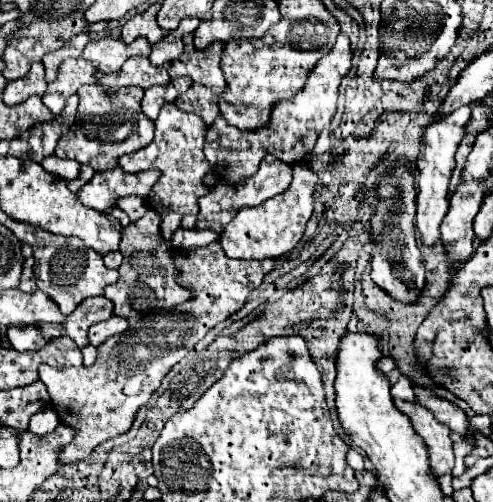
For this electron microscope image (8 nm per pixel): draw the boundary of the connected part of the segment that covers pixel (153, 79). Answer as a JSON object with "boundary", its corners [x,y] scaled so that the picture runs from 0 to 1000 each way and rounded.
{"boundary":[[[268,114],[260,118],[243,141],[235,145],[199,145],[191,149],[195,169],[211,181],[243,181],[260,169],[284,169],[288,177],[300,177],[308,169],[337,169],[345,161],[345,149],[333,129],[308,133],[296,114]]]}

